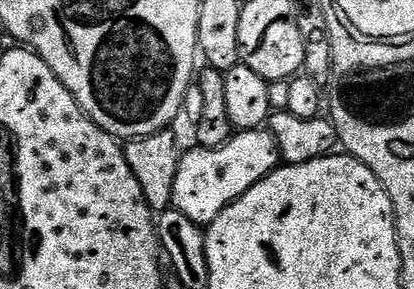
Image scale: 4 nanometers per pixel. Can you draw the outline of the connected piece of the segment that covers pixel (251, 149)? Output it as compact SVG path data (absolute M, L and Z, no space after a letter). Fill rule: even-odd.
M266 128L235 133L220 148L195 145L193 149L179 157L176 180L172 184L172 206L203 228L280 165L276 142Z

